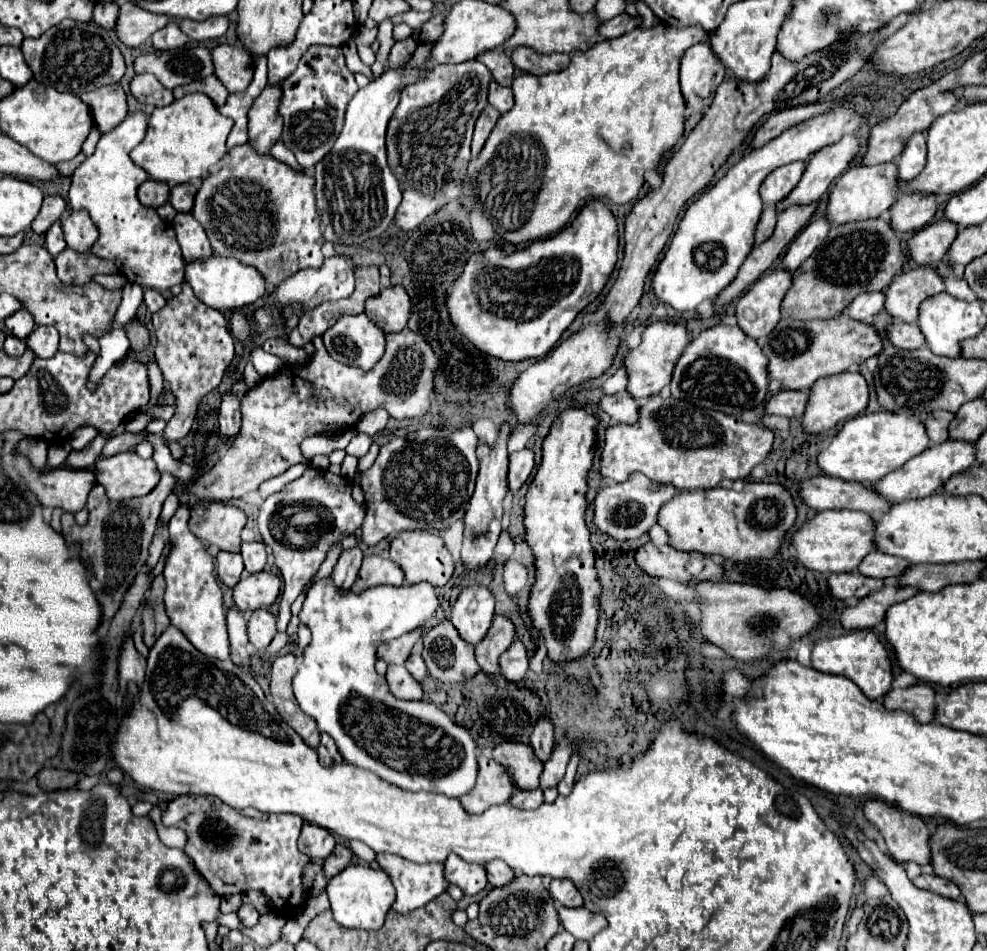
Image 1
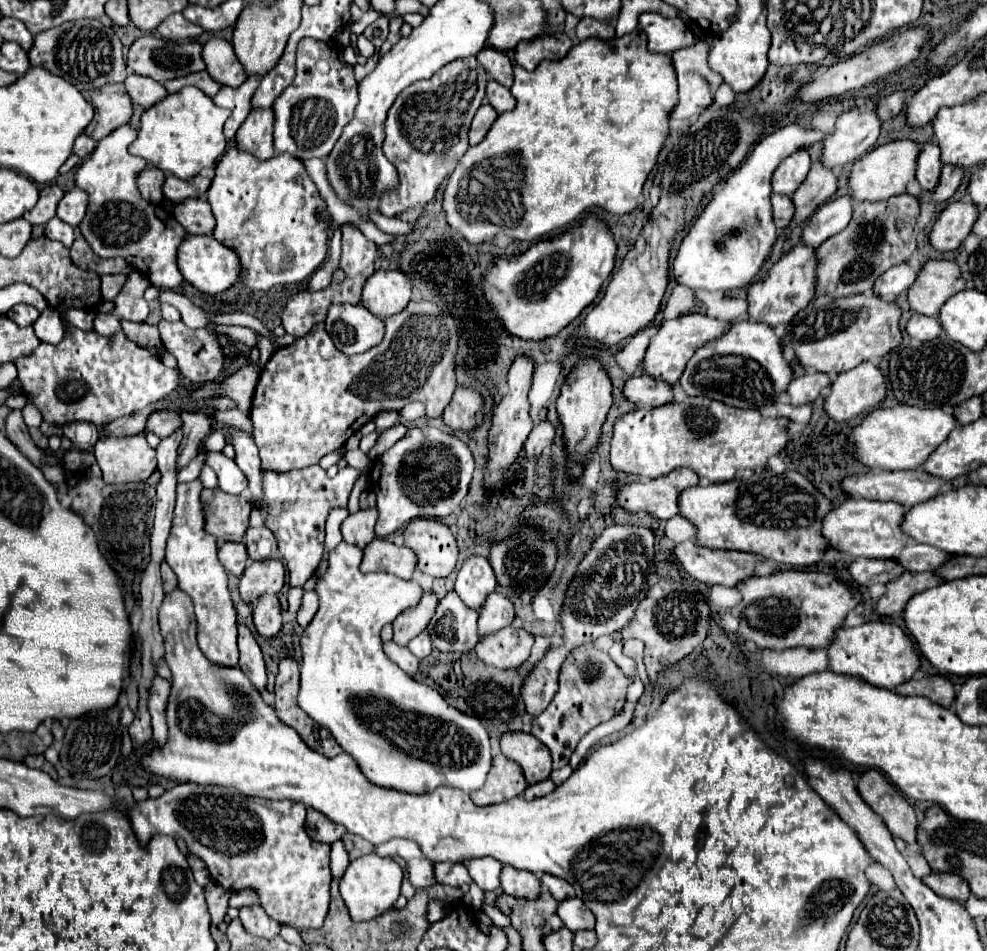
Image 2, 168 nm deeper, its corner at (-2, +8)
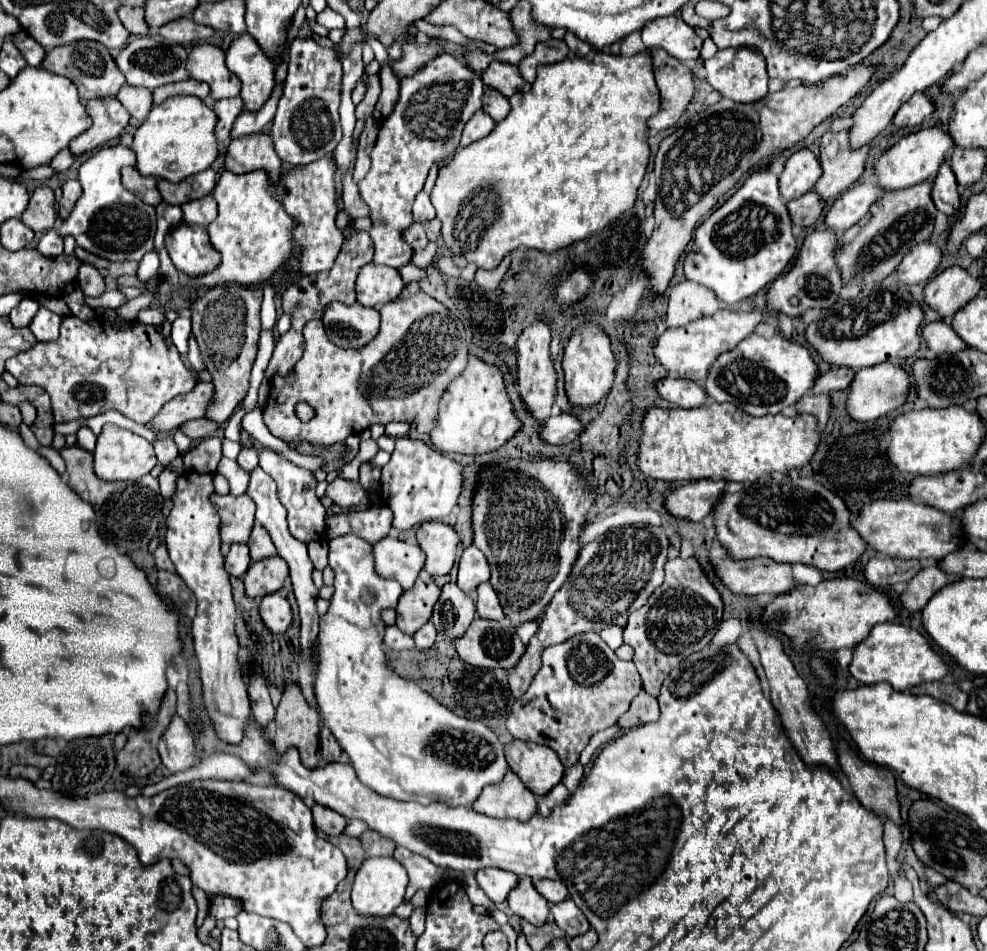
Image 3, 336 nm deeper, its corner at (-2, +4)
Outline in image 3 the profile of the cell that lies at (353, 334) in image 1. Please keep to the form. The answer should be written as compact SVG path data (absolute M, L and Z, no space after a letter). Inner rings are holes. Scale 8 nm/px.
M331 302L325 308L323 314L323 324L325 324L325 332L329 336L329 340L341 348L361 348L367 342L371 342L377 332L379 332L379 312L375 308L365 308L361 304L341 304L341 302Z

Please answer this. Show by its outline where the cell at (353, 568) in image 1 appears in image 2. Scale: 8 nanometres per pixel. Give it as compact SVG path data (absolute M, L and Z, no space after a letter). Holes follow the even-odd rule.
M359 510L357 514L351 514L345 518L345 522L341 524L341 532L343 532L343 540L347 544L355 544L357 548L365 548L373 538L373 526L377 520L377 510Z

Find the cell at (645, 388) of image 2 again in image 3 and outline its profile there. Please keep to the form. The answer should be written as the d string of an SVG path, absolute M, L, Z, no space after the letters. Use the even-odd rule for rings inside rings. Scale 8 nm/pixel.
M667 376L657 382L657 392L673 406L679 406L679 408L697 408L707 402L705 390L699 386L699 382L693 382L693 380Z

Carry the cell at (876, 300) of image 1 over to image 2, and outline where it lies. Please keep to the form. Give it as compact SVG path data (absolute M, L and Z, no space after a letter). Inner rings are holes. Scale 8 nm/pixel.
M907 262L899 264L899 266L893 266L889 268L883 276L879 276L875 280L875 286L873 286L873 292L881 298L881 300L895 300L897 294L901 294L903 290L909 288L909 284L913 284L915 280L915 272L907 266Z

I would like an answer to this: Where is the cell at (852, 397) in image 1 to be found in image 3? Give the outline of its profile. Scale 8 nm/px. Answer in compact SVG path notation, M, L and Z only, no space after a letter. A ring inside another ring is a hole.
M883 362L883 364L877 364L877 366L863 368L855 374L855 380L851 384L851 394L847 398L847 412L857 422L869 422L869 420L881 418L887 412L891 412L891 410L895 410L895 408L899 408L907 402L909 386L911 386L909 374L901 368L901 364Z

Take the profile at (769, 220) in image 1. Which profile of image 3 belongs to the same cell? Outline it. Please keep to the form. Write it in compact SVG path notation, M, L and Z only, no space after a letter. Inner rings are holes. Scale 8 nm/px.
M811 190L805 196L787 202L787 208L791 212L795 226L813 226L825 208L825 200L821 200L817 192Z

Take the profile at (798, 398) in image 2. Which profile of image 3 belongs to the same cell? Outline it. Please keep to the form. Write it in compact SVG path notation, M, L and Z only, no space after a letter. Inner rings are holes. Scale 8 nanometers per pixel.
M835 366L833 370L819 376L819 380L813 386L813 392L821 394L821 392L831 392L831 390L845 390L853 382L853 376L855 376L855 370Z

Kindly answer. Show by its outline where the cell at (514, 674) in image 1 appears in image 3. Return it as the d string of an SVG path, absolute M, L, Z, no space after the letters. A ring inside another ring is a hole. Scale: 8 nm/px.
M479 616L465 630L465 636L459 636L457 640L453 640L453 644L463 662L469 662L479 668L511 670L525 652L525 644L519 640L519 636L515 634L515 630L511 626L505 626L503 622L497 622L497 620L483 620Z

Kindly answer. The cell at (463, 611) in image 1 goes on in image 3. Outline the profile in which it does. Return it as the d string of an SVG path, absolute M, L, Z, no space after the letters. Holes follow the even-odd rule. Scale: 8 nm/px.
M467 546L459 560L459 578L457 584L463 592L471 594L481 582L489 580L489 564L483 552L475 546Z

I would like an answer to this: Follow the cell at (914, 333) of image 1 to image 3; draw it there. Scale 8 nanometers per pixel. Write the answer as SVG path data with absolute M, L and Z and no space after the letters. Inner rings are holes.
M933 322L933 324L927 324L923 328L923 336L929 344L929 348L935 352L935 354L957 354L965 348L969 348L959 336L957 332L945 324L945 322Z

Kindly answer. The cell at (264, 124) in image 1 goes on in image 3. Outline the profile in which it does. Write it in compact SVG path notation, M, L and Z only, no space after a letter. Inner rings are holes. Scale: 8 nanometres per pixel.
M253 134L229 144L225 156L225 170L233 174L245 174L253 170L265 170L275 184L281 176L281 160L273 150L273 140L269 134Z

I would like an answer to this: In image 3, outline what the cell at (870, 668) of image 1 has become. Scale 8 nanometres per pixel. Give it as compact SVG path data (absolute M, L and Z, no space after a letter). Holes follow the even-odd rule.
M887 622L877 624L871 634L861 644L857 644L849 670L863 684L889 682L895 690L905 690L921 682L943 680L949 674L949 664L923 634L909 626Z

